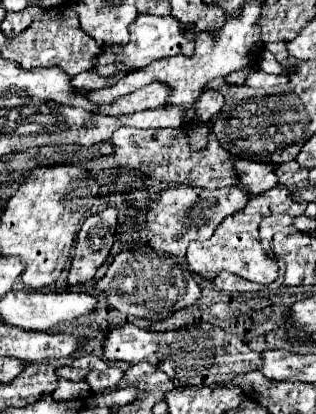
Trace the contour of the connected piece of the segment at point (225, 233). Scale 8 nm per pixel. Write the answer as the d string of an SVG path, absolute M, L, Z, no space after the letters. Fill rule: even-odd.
M276 186L264 194L252 196L250 202L244 206L244 210L222 220L222 224L212 234L212 238L208 238L206 242L192 242L188 246L188 254L186 254L188 266L204 278L214 278L222 270L228 270L232 274L238 274L238 276L252 280L252 282L258 282L258 284L274 282L278 278L278 264L262 250L258 226L260 226L260 220L270 216L270 214L294 212L292 206L294 206L294 198L292 198L290 190L284 186Z

